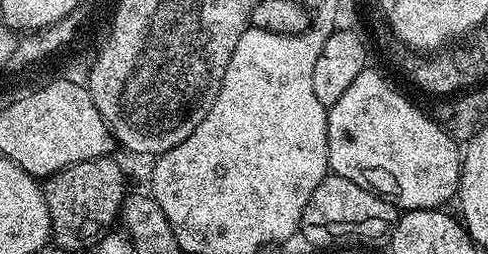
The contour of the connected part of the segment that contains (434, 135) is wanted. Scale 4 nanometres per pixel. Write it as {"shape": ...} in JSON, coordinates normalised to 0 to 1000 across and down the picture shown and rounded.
{"shape":[[[764,268],[742,276],[738,299],[713,331],[705,378],[674,421],[668,453],[676,669],[705,693],[705,709],[721,709],[721,724],[738,724],[748,748],[779,768],[824,835],[912,815],[912,795],[939,760],[947,677],[943,575],[920,512],[900,492],[883,453],[881,465],[869,437],[855,433],[820,358],[805,354],[787,295],[773,291]]]}

